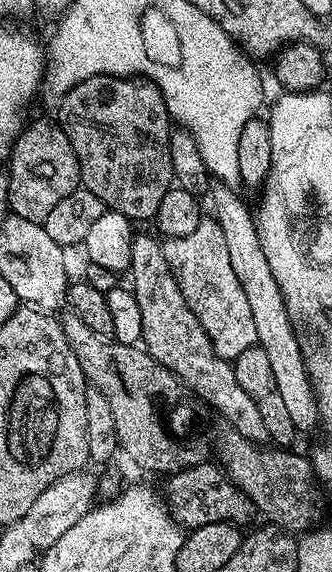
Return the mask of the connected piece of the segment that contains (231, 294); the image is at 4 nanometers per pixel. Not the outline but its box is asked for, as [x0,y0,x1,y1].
[163,217,256,360]

